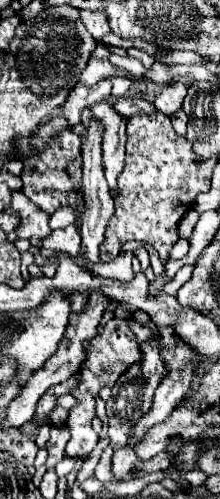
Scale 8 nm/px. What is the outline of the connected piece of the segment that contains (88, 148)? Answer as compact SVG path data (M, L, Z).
M91 109L83 111L83 123L87 125L87 137L83 139L83 195L85 195L85 211L83 211L83 227L81 227L81 257L89 259L91 263L99 261L99 245L103 243L103 233L107 229L109 219L113 217L115 203L109 195L109 187L103 175L101 167L101 149L99 149L99 137L101 137L101 127L95 123Z

